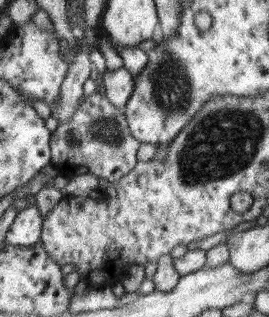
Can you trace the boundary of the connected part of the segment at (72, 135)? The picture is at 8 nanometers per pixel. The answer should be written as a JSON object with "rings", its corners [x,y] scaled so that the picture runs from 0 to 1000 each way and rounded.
{"rings":[[[357,287],[309,309],[268,375],[219,388],[193,416],[190,514],[204,511],[245,562],[327,549],[431,580],[502,530],[520,457],[483,416],[461,350],[431,341],[394,300]]]}

